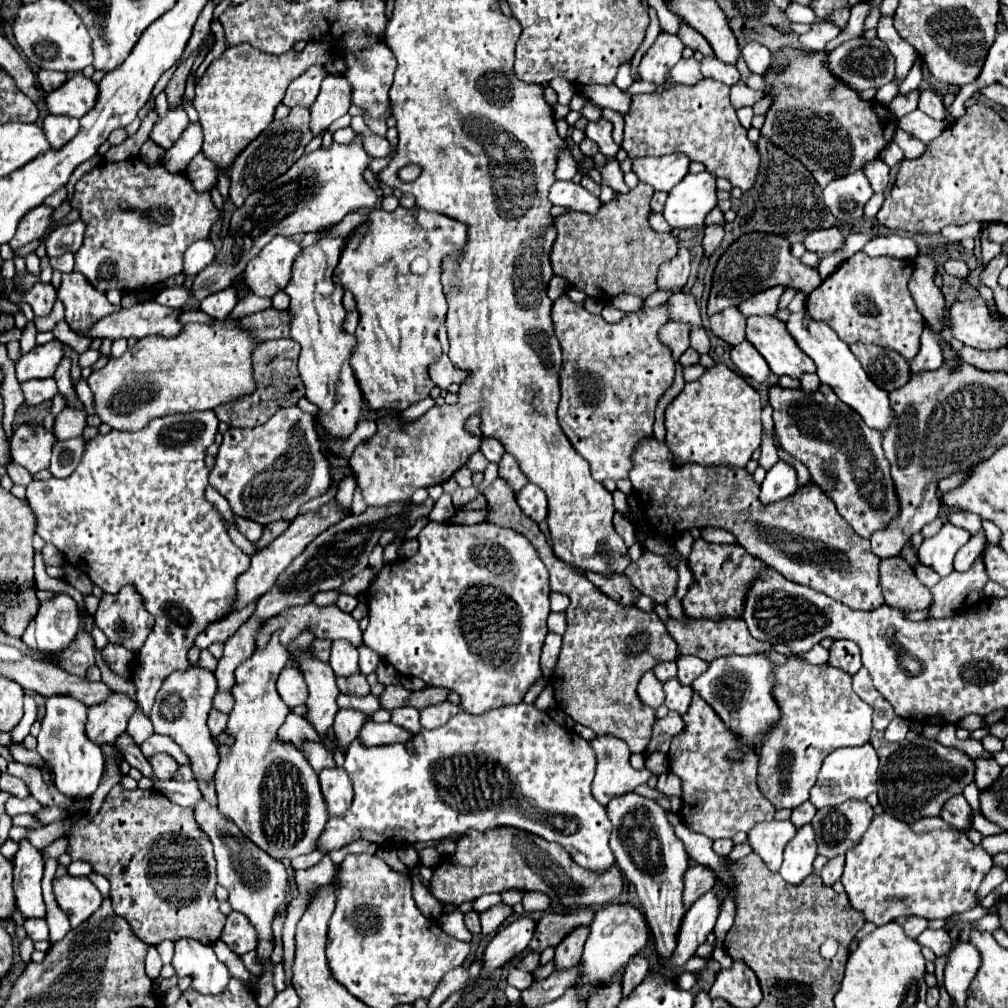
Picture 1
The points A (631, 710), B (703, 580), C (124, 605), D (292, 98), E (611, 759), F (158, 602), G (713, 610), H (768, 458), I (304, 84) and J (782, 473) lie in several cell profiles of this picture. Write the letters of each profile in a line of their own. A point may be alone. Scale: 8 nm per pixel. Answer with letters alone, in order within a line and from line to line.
A
B G
C
D I
E
F
H
J

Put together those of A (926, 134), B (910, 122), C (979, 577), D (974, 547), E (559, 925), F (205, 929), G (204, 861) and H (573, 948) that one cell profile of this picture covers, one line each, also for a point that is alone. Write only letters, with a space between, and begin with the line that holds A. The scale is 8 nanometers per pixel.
A B
C
D
E
F G
H

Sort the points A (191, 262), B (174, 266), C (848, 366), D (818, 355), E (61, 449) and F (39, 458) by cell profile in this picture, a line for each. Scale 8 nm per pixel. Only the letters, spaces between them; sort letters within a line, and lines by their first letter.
A
B
C D
E
F

